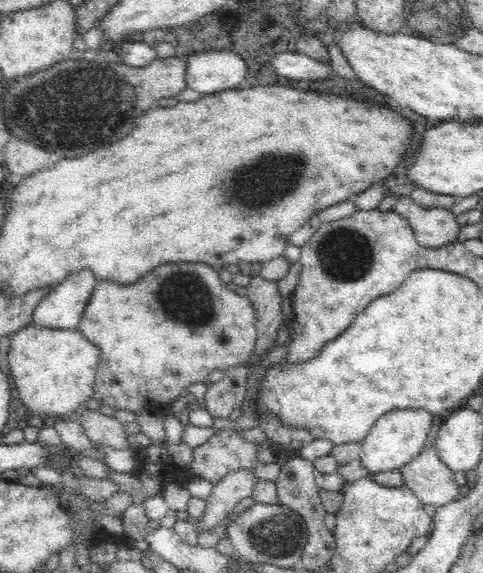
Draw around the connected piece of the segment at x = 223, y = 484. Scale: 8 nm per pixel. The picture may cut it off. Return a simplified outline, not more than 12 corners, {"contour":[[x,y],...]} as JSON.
{"contour":[[253,469],[226,475],[205,500],[196,534],[222,523],[258,481]]}

